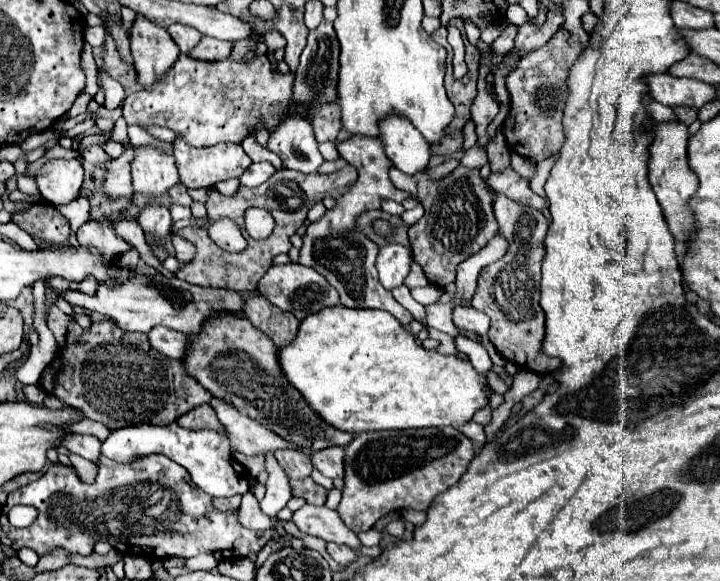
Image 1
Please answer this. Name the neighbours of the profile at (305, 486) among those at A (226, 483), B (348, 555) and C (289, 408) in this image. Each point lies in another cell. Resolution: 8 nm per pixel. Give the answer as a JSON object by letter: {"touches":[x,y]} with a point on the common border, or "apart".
{"A":"apart","B":"apart","C":"apart"}

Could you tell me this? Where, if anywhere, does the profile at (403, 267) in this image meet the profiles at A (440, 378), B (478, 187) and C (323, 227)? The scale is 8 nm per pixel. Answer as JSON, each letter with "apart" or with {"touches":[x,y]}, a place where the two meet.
{"A":"apart","B":{"touches":[412,254]},"C":{"touches":[377,272]}}

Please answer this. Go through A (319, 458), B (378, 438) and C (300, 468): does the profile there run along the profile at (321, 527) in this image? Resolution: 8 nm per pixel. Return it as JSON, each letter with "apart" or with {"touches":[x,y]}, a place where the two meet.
{"A":"apart","B":{"touches":[345,524]},"C":"apart"}

